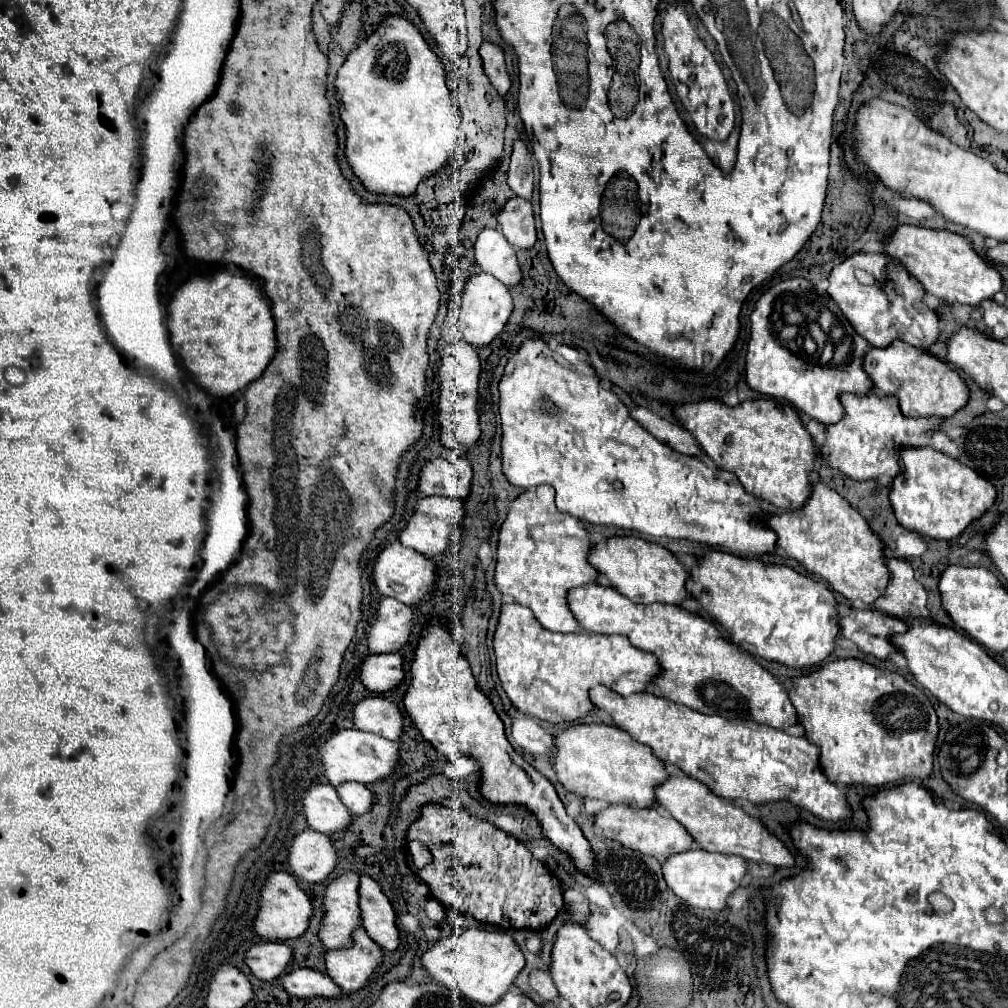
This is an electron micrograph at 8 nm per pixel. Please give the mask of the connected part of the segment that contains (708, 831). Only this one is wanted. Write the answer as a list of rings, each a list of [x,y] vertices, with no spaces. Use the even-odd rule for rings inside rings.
[[[669,775],[653,791],[657,805],[671,813],[671,817],[685,827],[685,831],[695,839],[697,847],[715,853],[739,855],[747,861],[769,863],[775,867],[793,867],[793,855],[775,835],[771,835],[755,817],[747,815],[743,809],[733,807],[731,803],[721,801],[717,795],[707,791],[707,785],[699,783],[697,779],[687,775]]]

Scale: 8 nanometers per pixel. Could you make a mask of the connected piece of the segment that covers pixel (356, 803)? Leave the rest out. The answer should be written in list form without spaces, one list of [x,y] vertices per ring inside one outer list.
[[[341,783],[339,787],[335,787],[339,793],[341,803],[353,813],[353,815],[363,815],[371,809],[373,803],[373,795],[371,791],[363,785],[363,783]]]

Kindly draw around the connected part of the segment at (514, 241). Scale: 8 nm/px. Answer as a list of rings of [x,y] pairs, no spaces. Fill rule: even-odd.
[[[513,197],[497,213],[499,231],[515,249],[531,249],[537,241],[533,207],[527,199]]]

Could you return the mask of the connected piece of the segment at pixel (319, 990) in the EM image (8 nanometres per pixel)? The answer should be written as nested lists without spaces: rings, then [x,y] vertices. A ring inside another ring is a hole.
[[[295,969],[281,977],[283,989],[293,997],[339,997],[343,991],[335,983],[313,969]]]

